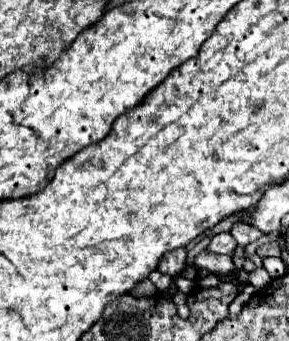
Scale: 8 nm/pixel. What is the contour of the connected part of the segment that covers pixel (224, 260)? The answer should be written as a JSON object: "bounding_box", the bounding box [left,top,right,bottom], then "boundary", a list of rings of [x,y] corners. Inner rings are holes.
{"bounding_box":[193,251,235,273],"boundary":[[[201,251],[193,259],[193,267],[195,269],[207,269],[211,273],[229,273],[229,271],[235,269],[229,255],[217,255],[217,253],[211,253],[211,251]]]}

